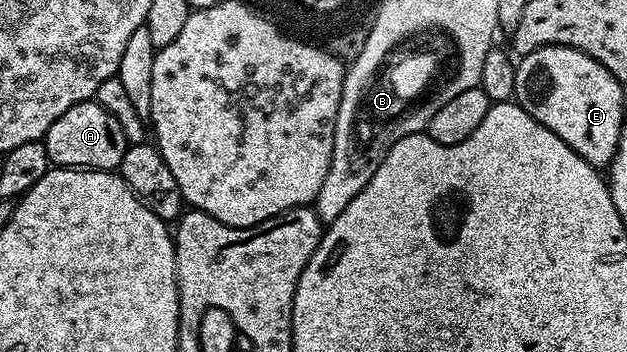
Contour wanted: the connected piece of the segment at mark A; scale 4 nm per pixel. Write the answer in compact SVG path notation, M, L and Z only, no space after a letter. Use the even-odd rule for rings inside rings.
M95 99L70 106L70 110L50 126L43 142L53 165L81 170L119 169L122 154L129 145L126 134L122 134L122 126L118 126L118 121Z

